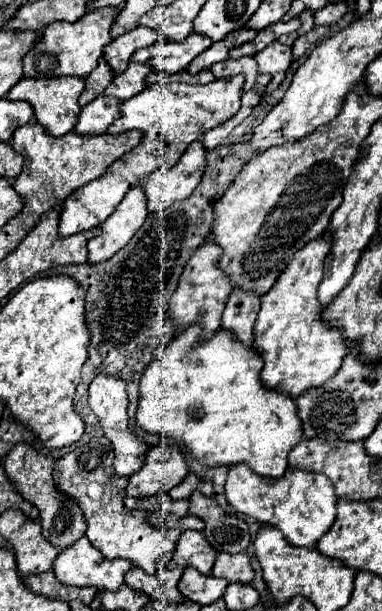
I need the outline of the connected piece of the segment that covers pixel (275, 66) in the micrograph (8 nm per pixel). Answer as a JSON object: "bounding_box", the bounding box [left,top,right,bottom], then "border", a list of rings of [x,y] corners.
{"bounding_box":[253,42,291,96],"border":[[[273,42],[267,48],[263,48],[261,52],[257,52],[253,58],[255,58],[261,74],[271,74],[271,82],[265,88],[265,94],[269,96],[271,92],[275,92],[279,88],[279,84],[285,78],[285,70],[291,64],[291,46]]]}

